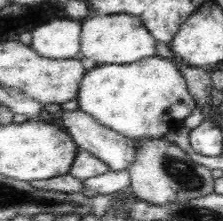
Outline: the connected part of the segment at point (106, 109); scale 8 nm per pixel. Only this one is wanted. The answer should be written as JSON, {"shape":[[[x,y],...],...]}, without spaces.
{"shape":[[[157,56],[131,64],[97,65],[87,70],[79,87],[78,108],[99,124],[131,139],[163,138],[197,108],[187,81],[171,59]]]}

